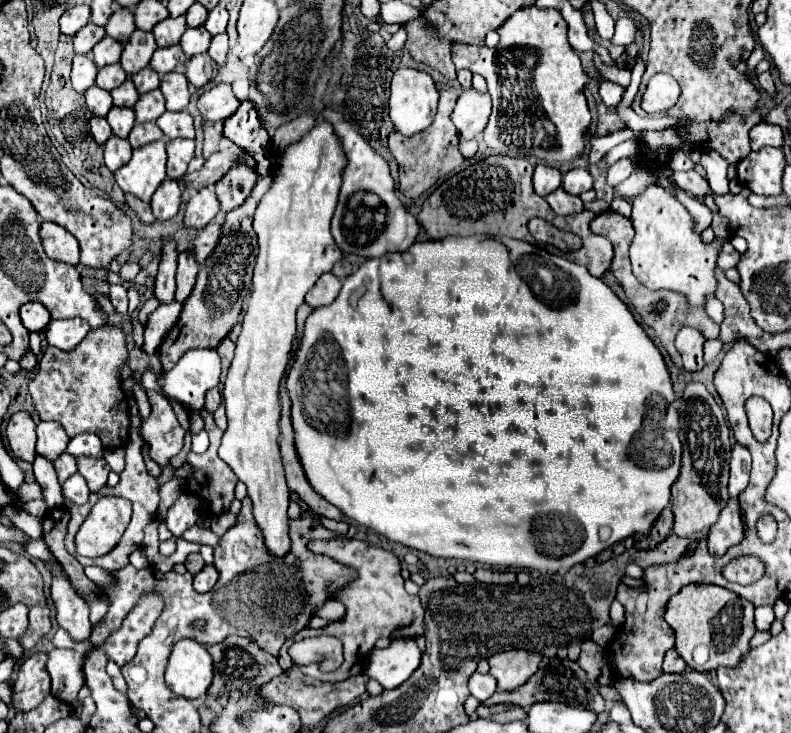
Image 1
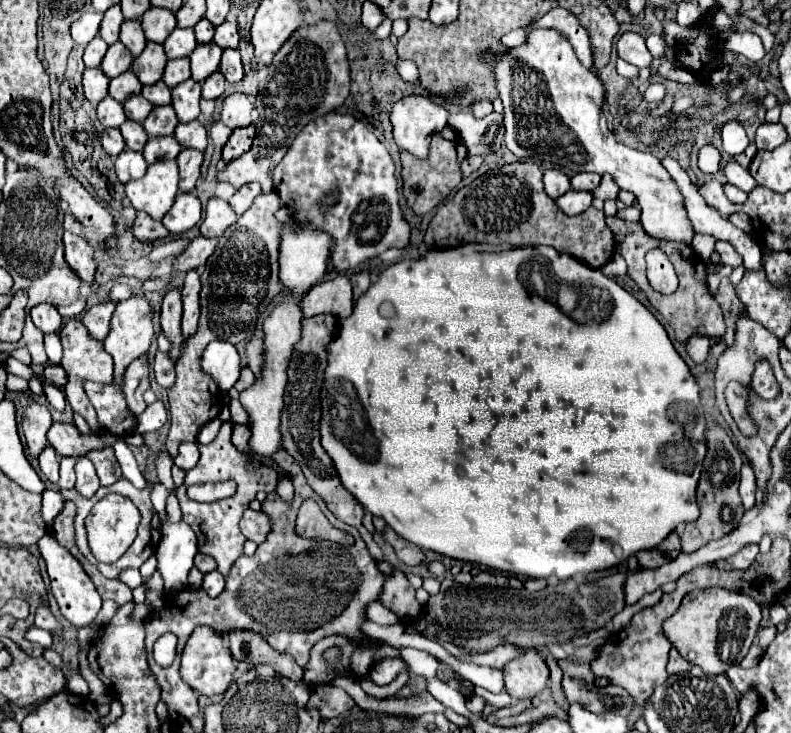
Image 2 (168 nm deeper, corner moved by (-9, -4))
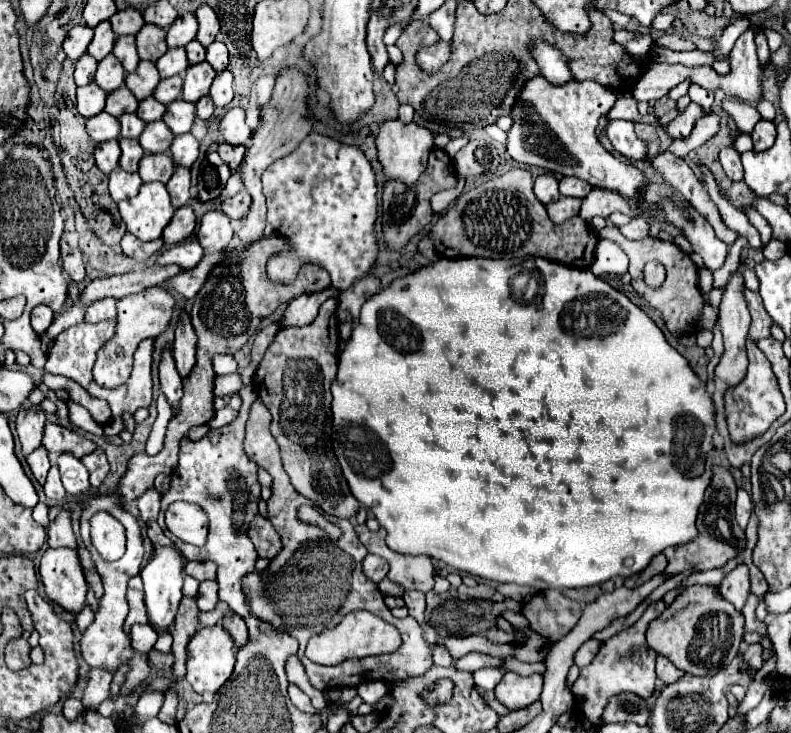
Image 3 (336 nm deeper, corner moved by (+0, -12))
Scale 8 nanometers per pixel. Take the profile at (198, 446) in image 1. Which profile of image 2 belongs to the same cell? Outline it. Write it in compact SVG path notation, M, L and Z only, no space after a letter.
M217 416L217 418L213 418L209 424L205 424L205 428L199 432L199 436L197 436L197 442L199 444L209 444L209 442L213 442L213 438L217 436L217 432L219 432L219 426L221 426L223 422L221 422L221 418Z

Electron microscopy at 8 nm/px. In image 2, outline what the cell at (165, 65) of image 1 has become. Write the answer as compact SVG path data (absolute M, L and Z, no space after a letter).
M179 58L179 60L169 60L163 72L163 82L169 88L175 88L177 84L189 80L191 68L189 68L189 58Z

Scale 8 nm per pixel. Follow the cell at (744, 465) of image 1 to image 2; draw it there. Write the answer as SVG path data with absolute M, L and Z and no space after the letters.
M745 464L743 470L741 470L741 486L739 486L745 510L751 510L755 506L755 490L757 490L755 472L753 472L751 464Z

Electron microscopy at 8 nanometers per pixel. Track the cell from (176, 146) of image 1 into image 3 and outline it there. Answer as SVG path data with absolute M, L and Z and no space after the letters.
M176 166L166 188L168 188L168 194L172 198L174 208L186 206L188 200L190 200L190 168Z

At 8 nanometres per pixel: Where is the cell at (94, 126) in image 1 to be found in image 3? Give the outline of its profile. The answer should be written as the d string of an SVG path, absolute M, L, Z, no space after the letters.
M108 140L102 144L96 144L96 166L104 172L110 174L116 166L118 166L118 158L120 158L120 148L118 148L118 140Z

